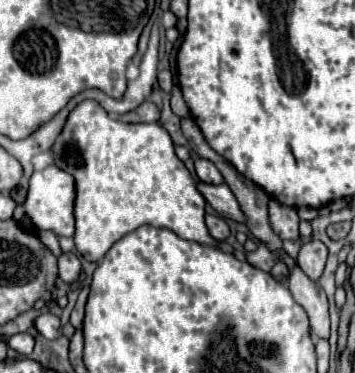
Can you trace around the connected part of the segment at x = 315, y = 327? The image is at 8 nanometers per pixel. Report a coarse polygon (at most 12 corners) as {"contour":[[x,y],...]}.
{"contour":[[300,266],[290,270],[288,290],[306,310],[314,338],[330,336],[324,290]]}

